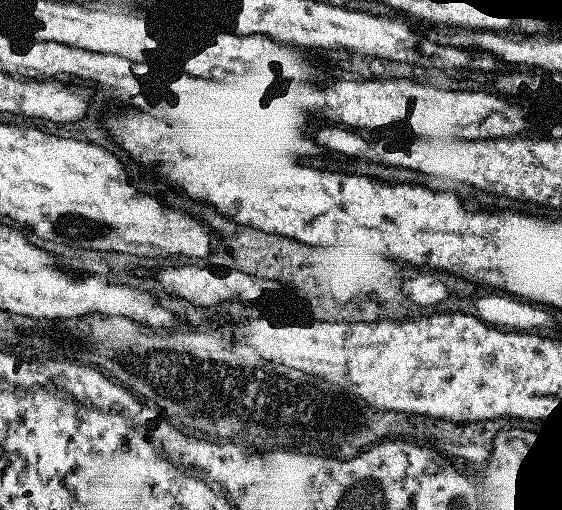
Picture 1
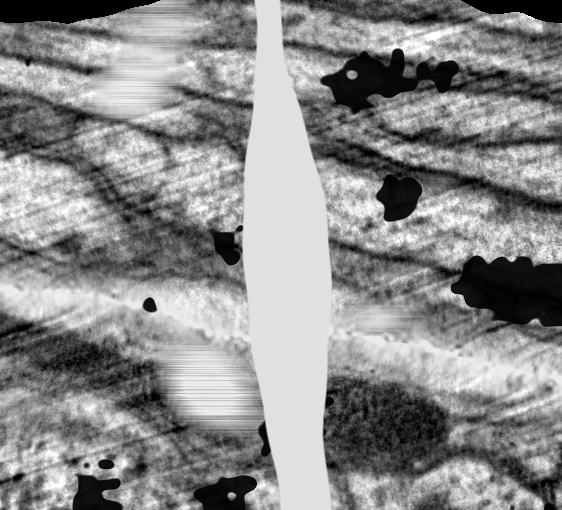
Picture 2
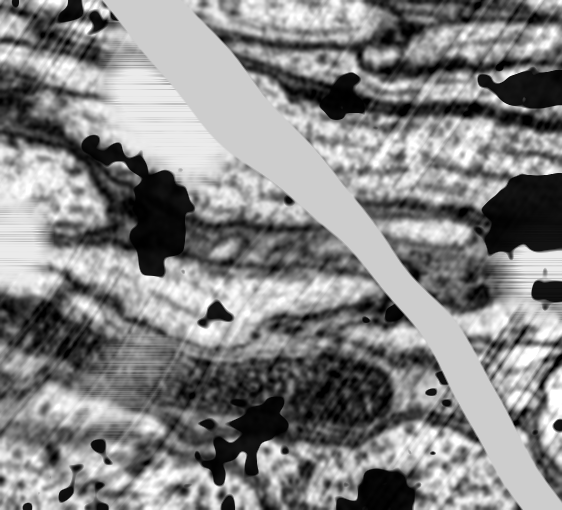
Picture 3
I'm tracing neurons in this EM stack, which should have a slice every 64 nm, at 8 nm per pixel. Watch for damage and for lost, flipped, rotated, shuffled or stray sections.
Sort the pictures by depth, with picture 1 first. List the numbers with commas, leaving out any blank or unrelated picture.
1, 2, 3

